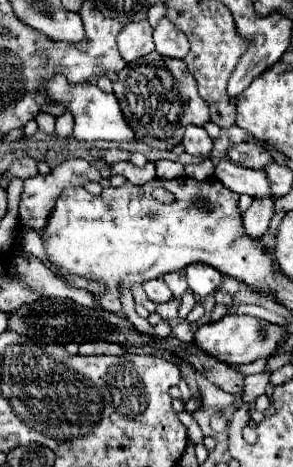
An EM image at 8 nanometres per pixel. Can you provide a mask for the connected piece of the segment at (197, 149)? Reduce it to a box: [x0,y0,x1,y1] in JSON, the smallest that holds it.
[183,124,213,156]

